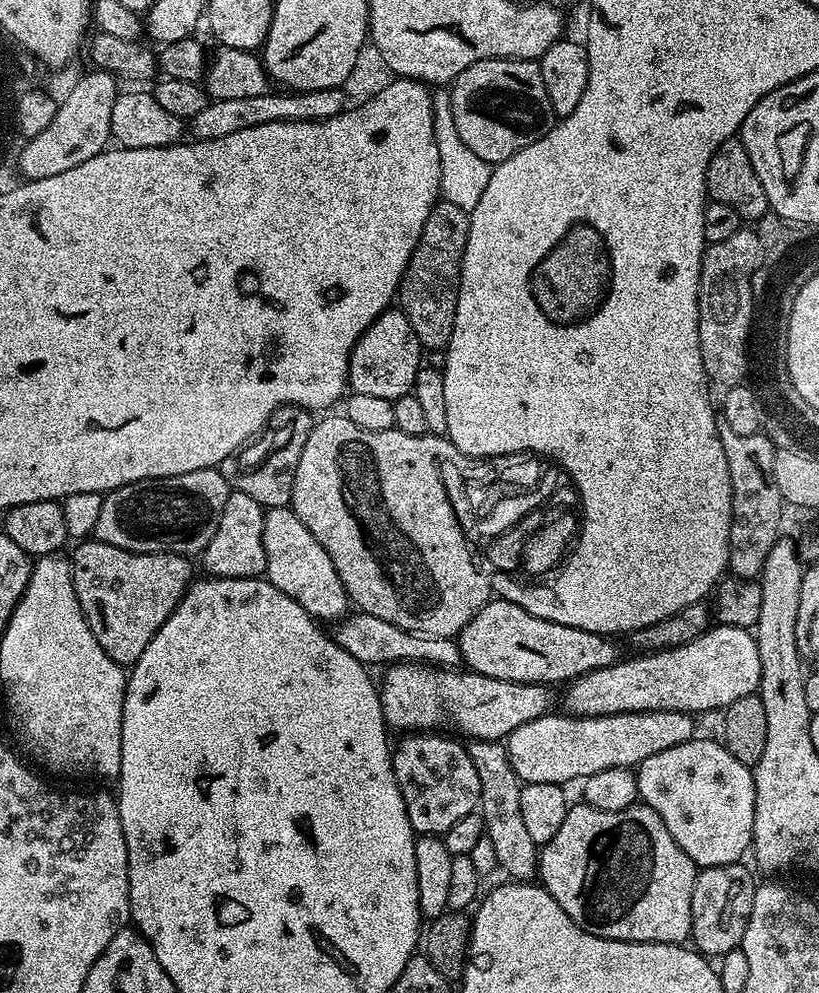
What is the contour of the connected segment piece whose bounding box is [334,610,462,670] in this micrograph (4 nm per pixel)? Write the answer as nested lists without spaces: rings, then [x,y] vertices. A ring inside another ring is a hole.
[[[359,610],[353,611],[345,615],[335,625],[335,628],[336,644],[342,646],[346,654],[358,658],[358,662],[365,666],[373,666],[372,664],[391,666],[401,662],[419,662],[429,666],[456,670],[462,664],[460,645],[455,639],[446,636],[417,636],[416,633],[402,630],[390,622],[382,622],[382,618],[374,618],[374,614],[366,614]]]

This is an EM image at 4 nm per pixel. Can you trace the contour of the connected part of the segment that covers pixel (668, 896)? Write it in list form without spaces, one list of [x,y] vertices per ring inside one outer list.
[[[583,802],[568,809],[558,834],[538,852],[539,883],[582,930],[631,944],[683,945],[692,934],[692,891],[698,865],[674,842],[654,809],[637,802],[624,812],[594,810]]]

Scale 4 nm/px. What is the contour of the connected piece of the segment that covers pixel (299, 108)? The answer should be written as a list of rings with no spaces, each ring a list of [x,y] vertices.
[[[341,87],[327,88],[321,92],[269,90],[266,94],[258,94],[254,98],[212,100],[206,106],[206,110],[194,114],[190,122],[190,132],[197,140],[213,140],[214,138],[226,138],[226,134],[235,134],[238,130],[250,130],[250,126],[262,126],[266,122],[334,118],[344,109],[345,97]]]

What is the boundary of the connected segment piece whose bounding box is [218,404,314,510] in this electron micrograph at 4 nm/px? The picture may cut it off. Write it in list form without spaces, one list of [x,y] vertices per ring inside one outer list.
[[[293,404],[279,408],[268,419],[258,439],[249,443],[239,453],[238,458],[226,459],[218,465],[218,471],[222,474],[222,478],[226,478],[229,489],[254,498],[254,502],[258,502],[266,510],[289,507],[292,503],[298,458],[302,458],[302,446],[306,446],[306,438],[310,434],[313,423],[313,413],[307,408],[296,408]]]

